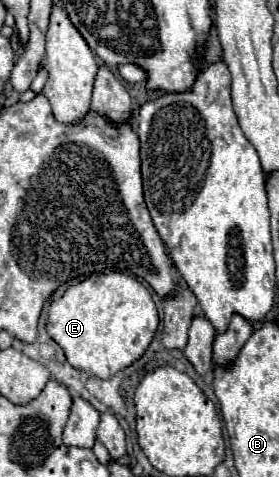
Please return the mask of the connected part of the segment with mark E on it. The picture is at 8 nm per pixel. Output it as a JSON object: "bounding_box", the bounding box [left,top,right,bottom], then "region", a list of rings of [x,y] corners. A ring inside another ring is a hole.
{"bounding_box":[47,271,159,379],"region":[[[118,271],[93,274],[81,283],[69,287],[61,299],[55,299],[51,303],[47,315],[47,333],[63,347],[67,361],[75,369],[85,371],[89,377],[99,379],[109,379],[117,371],[135,363],[151,345],[157,327],[159,327],[159,315],[151,293],[135,276]]]}

